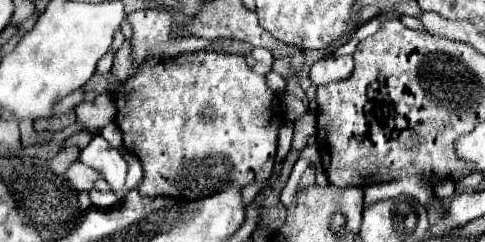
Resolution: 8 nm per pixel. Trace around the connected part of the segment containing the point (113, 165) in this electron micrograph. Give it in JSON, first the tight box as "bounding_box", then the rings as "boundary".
{"bounding_box":[79,134,129,202],"boundary":[[[101,134],[93,136],[93,140],[89,142],[87,148],[81,150],[79,160],[91,168],[95,168],[103,180],[107,180],[107,184],[111,186],[111,190],[117,194],[117,198],[123,202],[129,188],[125,186],[125,174],[127,174],[127,162],[123,160],[123,156],[111,148]]]}

